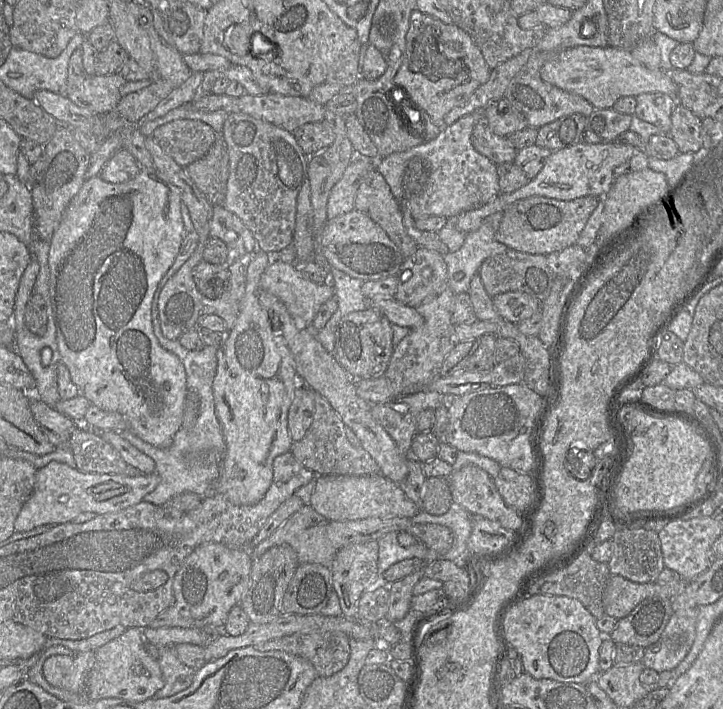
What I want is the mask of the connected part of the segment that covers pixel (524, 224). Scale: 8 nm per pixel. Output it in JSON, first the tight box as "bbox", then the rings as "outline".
{"bbox":[495,196,600,255],"outline":[[[532,196],[509,205],[496,232],[495,238],[508,249],[529,254],[549,255],[577,243],[600,198],[586,196],[570,201],[561,201],[542,196]]]}

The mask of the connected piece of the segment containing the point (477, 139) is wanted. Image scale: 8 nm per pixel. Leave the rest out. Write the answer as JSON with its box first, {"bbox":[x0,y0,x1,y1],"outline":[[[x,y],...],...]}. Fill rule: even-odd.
{"bbox":[471,119,518,165],"outline":[[[484,119],[474,126],[471,144],[479,154],[495,165],[512,163],[518,152],[507,137],[493,133]]]}

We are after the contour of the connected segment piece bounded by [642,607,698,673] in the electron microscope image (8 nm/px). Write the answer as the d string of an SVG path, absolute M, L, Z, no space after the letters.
M698 607L673 613L659 640L645 649L644 667L661 673L673 670L688 654L696 636Z

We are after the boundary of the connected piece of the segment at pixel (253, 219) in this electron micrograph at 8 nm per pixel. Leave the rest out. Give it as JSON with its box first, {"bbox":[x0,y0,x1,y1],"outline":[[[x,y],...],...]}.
{"bbox":[221,113,310,260],"outline":[[[228,113],[221,137],[229,158],[229,177],[222,206],[236,215],[251,231],[258,251],[282,260],[280,252],[292,244],[297,196],[307,178],[310,157],[298,145],[294,133],[243,113]]]}

